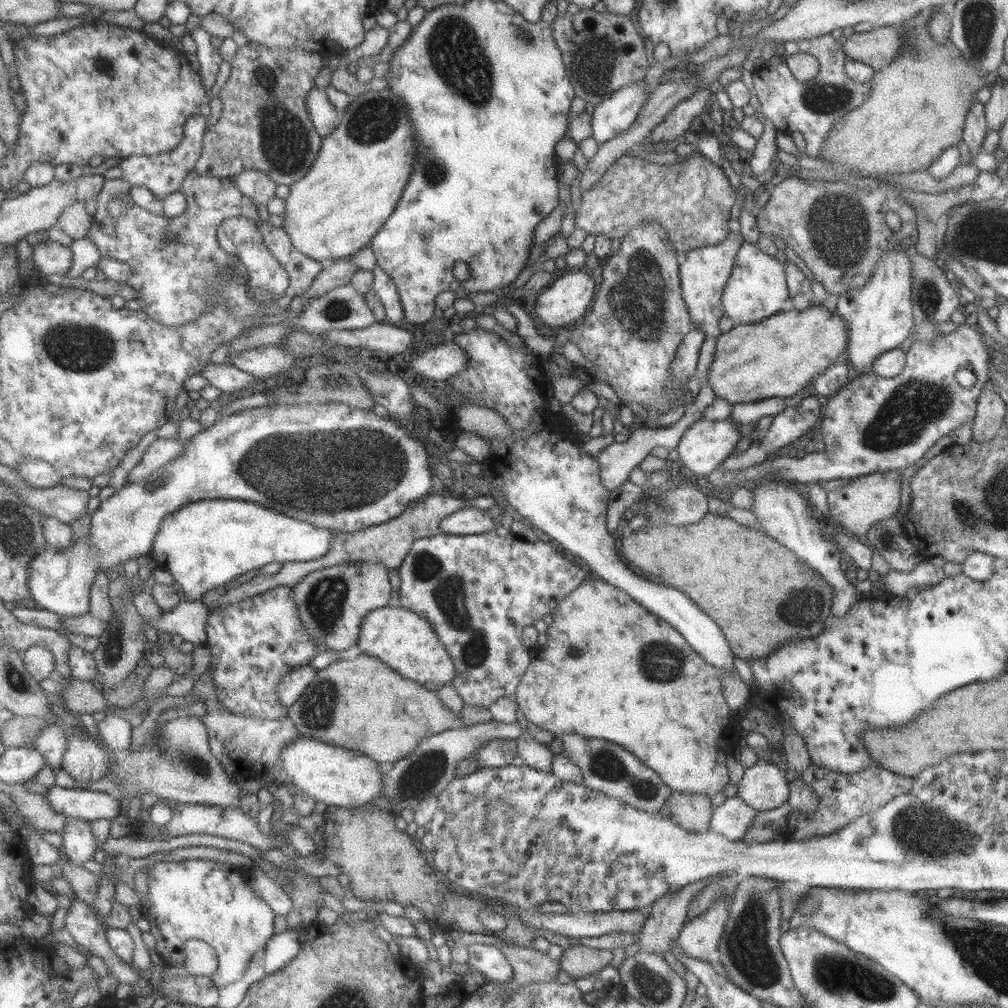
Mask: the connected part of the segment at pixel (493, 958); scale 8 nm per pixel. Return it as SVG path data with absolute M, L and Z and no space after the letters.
M473 943L468 948L470 950L469 963L483 976L502 982L509 982L515 978L513 965L500 946Z

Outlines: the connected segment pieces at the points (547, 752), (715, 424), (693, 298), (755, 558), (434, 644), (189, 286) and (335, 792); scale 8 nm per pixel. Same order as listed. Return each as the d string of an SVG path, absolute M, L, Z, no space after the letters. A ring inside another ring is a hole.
M523 724L523 734L517 739L518 754L523 760L523 764L531 765L537 770L551 773L553 772L554 753L545 744L541 744L535 739L529 730L527 724Z
M699 419L687 427L687 430L684 430L680 436L676 447L679 455L676 466L681 472L689 470L695 472L699 477L705 477L713 469L718 468L725 458L730 456L737 440L739 440L739 432L731 420Z
M730 231L720 244L703 246L686 252L683 262L678 263L681 296L690 314L691 326L699 327L705 338L717 337L721 333L719 319L724 316L721 307L723 287L733 268L735 254L743 242L738 232Z
M705 513L695 524L644 526L637 530L619 530L621 552L626 560L643 572L659 576L663 584L685 592L709 618L721 626L734 656L747 664L767 658L785 642L813 638L825 628L825 618L831 615L831 586L819 573L797 558L789 548L760 530L737 524L727 515Z
M385 606L367 614L361 626L358 647L363 654L375 656L409 678L433 691L453 684L458 671L454 659L435 627L421 615L405 607Z
M196 170L191 172L180 190L187 196L189 207L177 218L163 217L151 208L143 209L136 205L128 208L126 214L113 218L109 213L109 204L113 199L127 197L129 187L122 178L106 180L104 190L95 201L97 212L92 218L87 238L99 246L102 258L117 259L133 266L133 275L129 277L127 285L138 292L136 298L141 306L139 310L165 326L179 327L199 320L208 306L218 300L224 300L232 314L238 318L240 316L242 320L269 315L281 319L288 317L293 298L304 300L309 287L323 270L321 261L305 255L293 245L290 234L283 227L277 228L269 221L259 220L258 205L243 195L231 177L202 176ZM241 217L258 224L267 247L289 273L291 286L281 300L260 304L249 297L246 286L223 276L223 271L233 269L235 264L233 257L220 246L218 229L227 218ZM211 287L221 287L221 290L213 292Z
M302 736L287 744L279 755L291 781L312 798L328 806L357 808L383 795L385 766L363 753Z

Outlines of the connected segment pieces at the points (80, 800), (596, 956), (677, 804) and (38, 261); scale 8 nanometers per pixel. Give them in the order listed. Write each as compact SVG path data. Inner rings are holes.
M55 785L45 794L47 801L58 813L81 818L81 820L113 820L123 812L123 803L118 797L93 792L93 790L64 788Z
M582 944L564 946L559 962L563 970L573 979L593 976L611 960L609 950L587 948Z
M671 793L666 805L671 807L671 817L677 825L692 832L710 828L712 815L710 798L701 794Z
M51 240L34 246L34 262L39 272L47 274L65 274L73 266L73 250L59 242Z

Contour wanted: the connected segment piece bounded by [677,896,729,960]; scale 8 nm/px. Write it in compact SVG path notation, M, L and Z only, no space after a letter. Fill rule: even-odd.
M721 896L721 900L717 900L707 912L688 920L677 938L685 956L707 960L709 952L718 947L728 916L725 896Z

